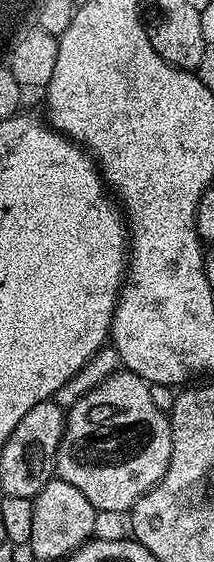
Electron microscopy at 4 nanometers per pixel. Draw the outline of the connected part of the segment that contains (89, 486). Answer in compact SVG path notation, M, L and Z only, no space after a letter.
M117 370L80 397L66 412L66 429L54 466L57 479L72 482L72 486L76 486L76 490L80 490L80 494L84 494L99 513L126 514L145 492L160 482L171 454L170 418L158 409L156 402L152 402L150 385L136 374Z

